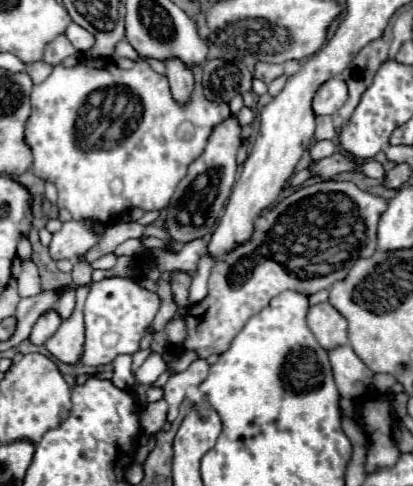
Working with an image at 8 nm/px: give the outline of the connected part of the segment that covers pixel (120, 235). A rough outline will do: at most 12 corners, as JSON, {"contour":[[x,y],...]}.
{"contour":[[138,221],[112,223],[102,241],[84,259],[88,263],[112,253],[130,237],[142,237]]}

